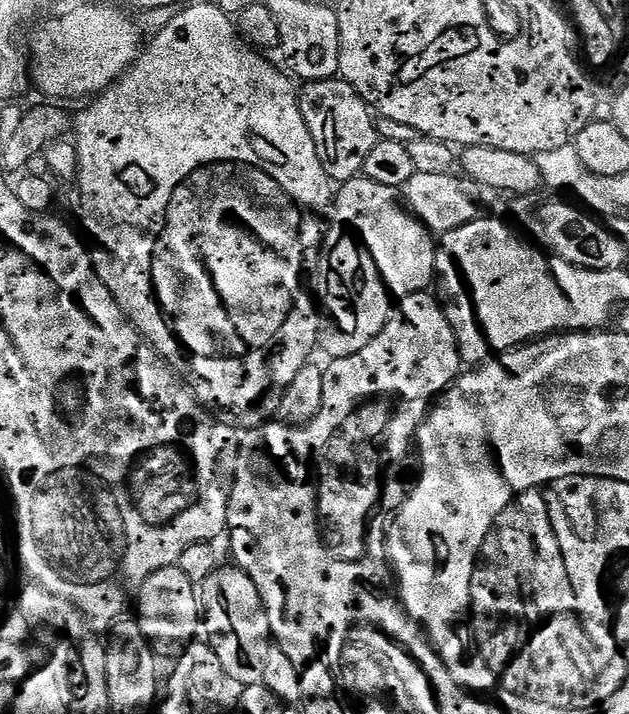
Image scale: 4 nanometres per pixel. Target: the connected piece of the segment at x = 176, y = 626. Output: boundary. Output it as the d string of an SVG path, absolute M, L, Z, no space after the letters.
M178 566L163 568L150 574L150 578L142 582L134 601L134 608L140 611L138 621L148 639L152 642L165 640L168 643L161 648L159 646L158 652L161 657L176 656L179 652L181 655L182 648L176 644L184 646L197 639L202 628L202 605L197 585L192 584L190 578L186 578L186 574L182 574Z

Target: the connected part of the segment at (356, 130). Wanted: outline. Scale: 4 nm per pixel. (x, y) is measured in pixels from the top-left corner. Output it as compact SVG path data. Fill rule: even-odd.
M343 78L305 83L299 89L298 95L302 118L306 118L306 126L314 138L314 146L326 174L334 182L357 179L363 173L366 158L370 158L370 150L374 150L378 139L378 120L368 101L363 100L354 90L354 86L347 84Z

